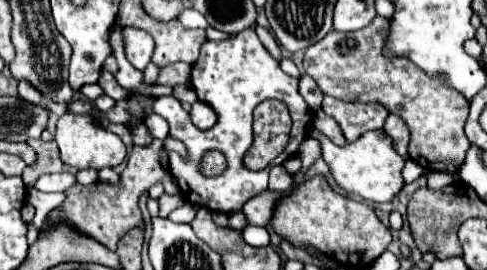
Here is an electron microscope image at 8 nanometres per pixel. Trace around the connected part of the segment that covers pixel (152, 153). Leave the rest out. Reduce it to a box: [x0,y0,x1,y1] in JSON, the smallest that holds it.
[49,139,179,251]

